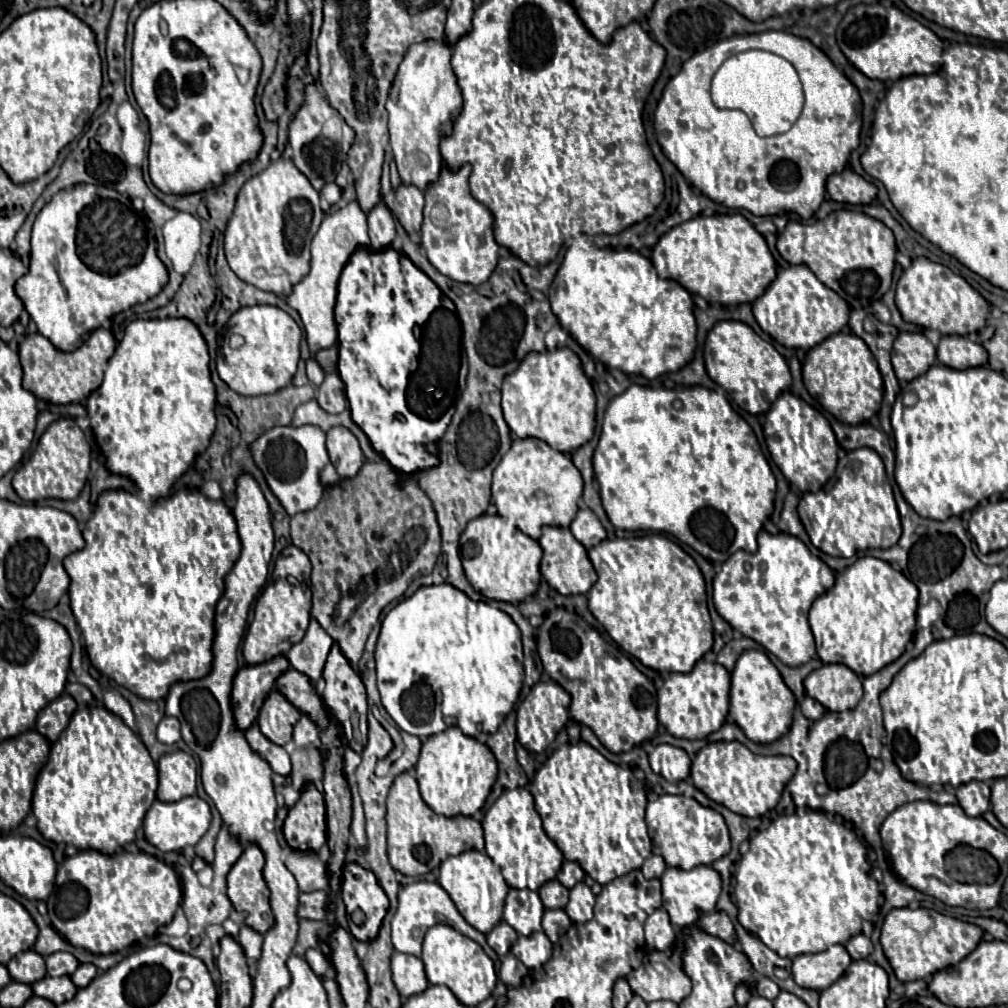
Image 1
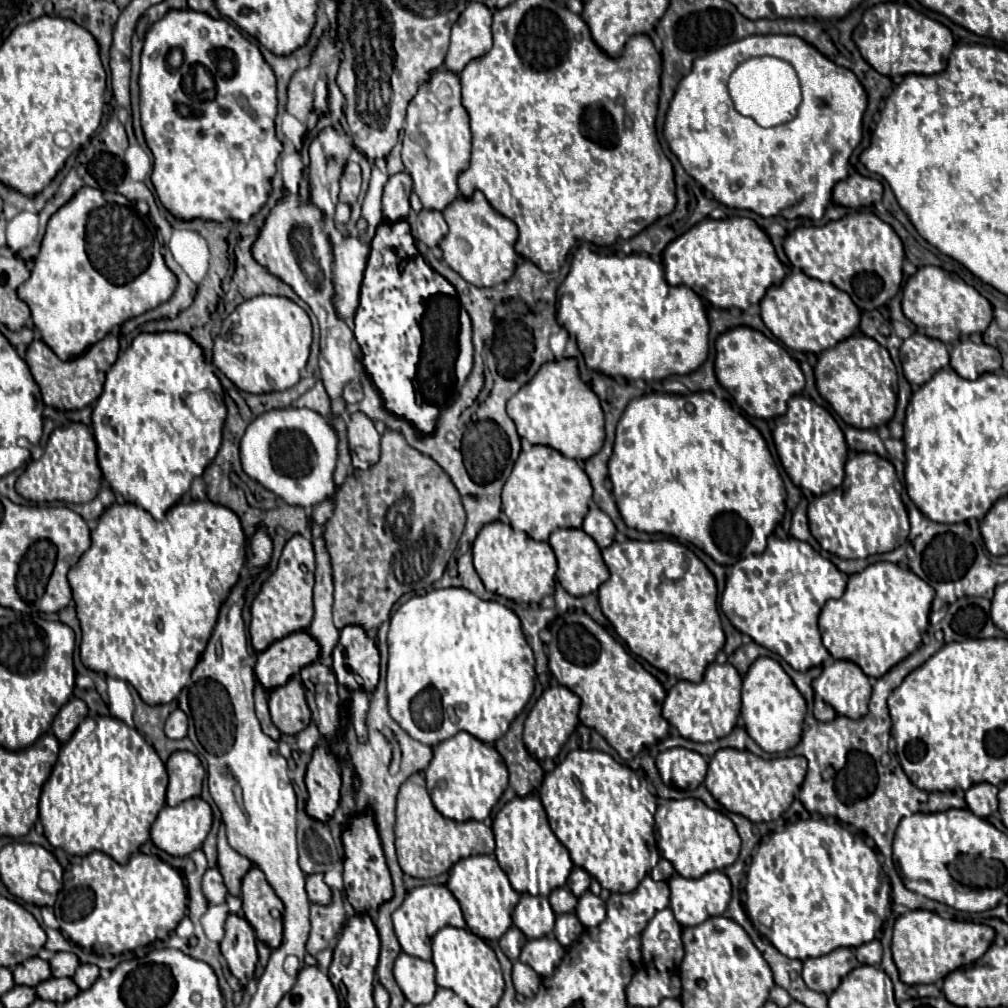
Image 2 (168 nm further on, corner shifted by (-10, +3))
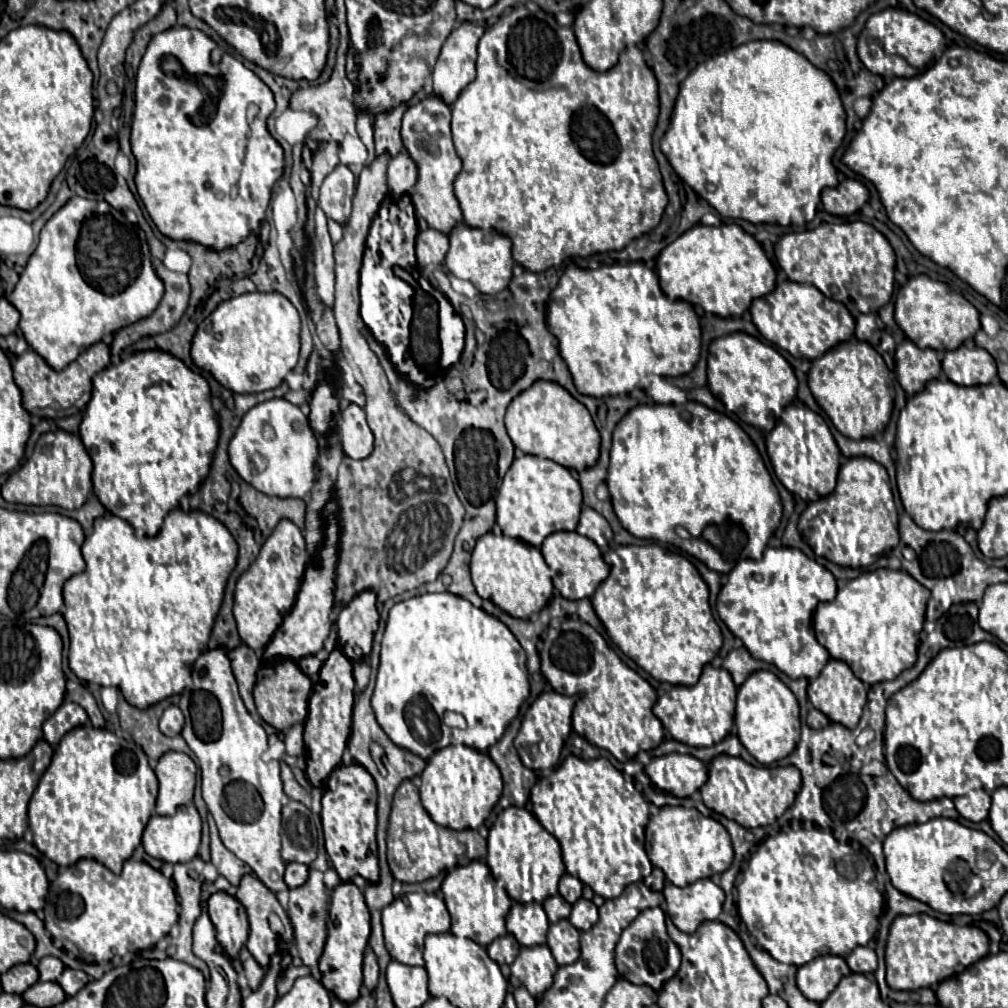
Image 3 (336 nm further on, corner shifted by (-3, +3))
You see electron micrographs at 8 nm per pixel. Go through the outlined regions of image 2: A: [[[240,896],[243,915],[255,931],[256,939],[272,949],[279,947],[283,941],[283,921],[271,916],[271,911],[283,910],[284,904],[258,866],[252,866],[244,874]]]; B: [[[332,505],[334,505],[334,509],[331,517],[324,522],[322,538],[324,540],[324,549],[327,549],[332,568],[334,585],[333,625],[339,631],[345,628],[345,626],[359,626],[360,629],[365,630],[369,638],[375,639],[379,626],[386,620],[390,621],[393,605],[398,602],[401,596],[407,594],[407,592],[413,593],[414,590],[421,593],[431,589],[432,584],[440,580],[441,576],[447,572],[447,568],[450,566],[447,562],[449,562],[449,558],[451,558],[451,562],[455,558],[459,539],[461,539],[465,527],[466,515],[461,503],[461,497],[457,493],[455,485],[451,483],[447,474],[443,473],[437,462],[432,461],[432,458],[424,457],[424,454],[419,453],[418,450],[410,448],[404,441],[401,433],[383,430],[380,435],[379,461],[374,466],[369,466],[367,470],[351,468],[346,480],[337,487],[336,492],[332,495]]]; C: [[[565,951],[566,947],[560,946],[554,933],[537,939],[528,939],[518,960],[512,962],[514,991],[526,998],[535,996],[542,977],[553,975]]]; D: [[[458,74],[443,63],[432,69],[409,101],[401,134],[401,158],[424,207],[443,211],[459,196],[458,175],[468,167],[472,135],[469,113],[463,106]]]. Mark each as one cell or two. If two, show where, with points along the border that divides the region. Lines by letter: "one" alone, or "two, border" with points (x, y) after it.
A: one
B: one
C: two, border (518, 960), (525, 961), (541, 977)
D: one

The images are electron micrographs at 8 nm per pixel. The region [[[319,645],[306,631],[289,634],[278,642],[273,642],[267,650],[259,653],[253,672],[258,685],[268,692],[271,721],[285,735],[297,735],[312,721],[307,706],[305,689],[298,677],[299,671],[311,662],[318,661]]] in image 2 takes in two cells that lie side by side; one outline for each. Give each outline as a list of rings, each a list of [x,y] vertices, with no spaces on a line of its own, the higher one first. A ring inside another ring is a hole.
[[[306,631],[289,634],[259,653],[253,672],[265,692],[286,685],[311,662],[318,661],[319,645]]]
[[[298,676],[268,692],[271,721],[285,735],[297,735],[312,721],[305,689]]]

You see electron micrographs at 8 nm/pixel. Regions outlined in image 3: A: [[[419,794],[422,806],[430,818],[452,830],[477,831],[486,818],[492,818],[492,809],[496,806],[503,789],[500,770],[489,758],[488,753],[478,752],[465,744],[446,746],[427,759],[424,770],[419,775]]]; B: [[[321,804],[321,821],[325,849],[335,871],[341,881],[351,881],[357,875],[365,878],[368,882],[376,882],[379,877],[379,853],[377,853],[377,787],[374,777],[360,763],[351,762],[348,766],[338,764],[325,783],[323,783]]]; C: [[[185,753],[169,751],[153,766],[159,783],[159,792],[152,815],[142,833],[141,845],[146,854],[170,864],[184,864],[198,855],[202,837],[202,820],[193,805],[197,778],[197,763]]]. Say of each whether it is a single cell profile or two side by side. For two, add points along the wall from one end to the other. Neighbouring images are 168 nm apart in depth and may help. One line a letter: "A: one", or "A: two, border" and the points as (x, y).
A: one
B: one
C: two, border (192, 803), (181, 805), (171, 815), (155, 813)

